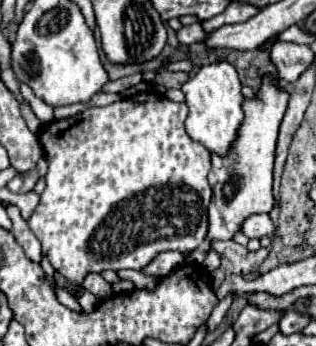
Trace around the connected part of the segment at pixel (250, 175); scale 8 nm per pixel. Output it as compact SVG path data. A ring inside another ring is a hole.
M265 74L261 80L261 88L253 98L243 100L243 112L245 118L239 126L239 134L235 142L231 144L231 150L221 156L221 154L211 154L211 170L209 170L209 184L213 188L213 198L209 204L209 232L207 240L229 240L241 226L241 222L249 214L259 214L259 212L271 212L275 206L271 184L273 184L273 158L275 158L275 144L277 144L277 134L279 134L279 124L283 120L283 114L287 110L289 94L285 88L277 86L277 80L273 74Z

